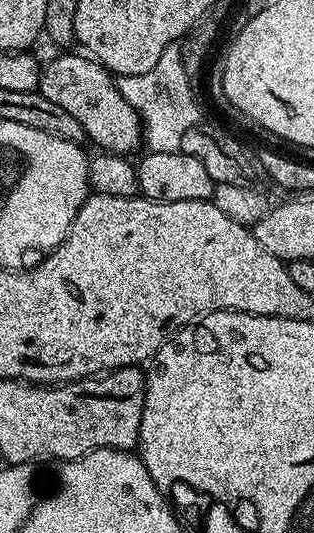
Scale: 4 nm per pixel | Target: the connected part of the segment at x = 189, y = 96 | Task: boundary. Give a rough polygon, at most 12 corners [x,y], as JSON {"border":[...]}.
{"border":[[179,43],[118,76],[147,151],[178,151],[200,122]]}

